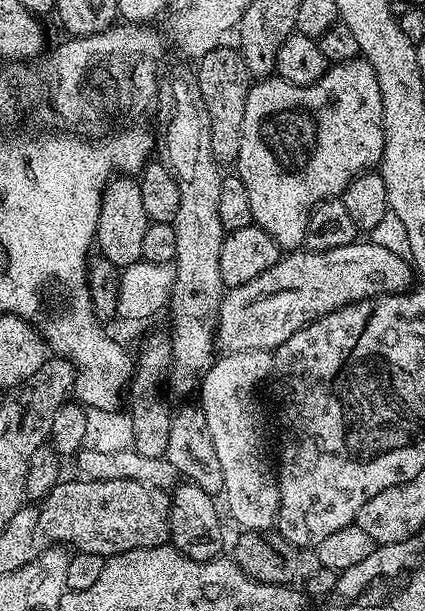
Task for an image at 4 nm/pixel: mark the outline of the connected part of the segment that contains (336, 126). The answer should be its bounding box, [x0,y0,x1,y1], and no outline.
[234,58,384,250]

